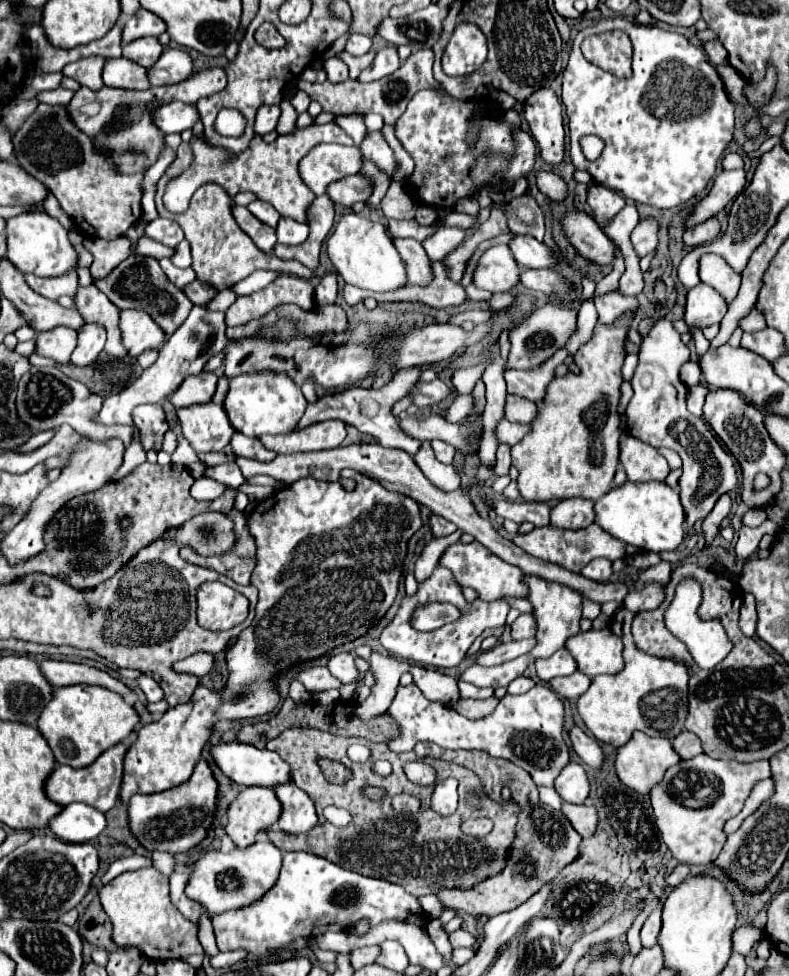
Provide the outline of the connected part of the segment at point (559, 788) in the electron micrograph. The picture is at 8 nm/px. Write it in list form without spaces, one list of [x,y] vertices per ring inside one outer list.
[[[570,762],[562,768],[558,778],[554,780],[554,788],[562,796],[562,800],[566,800],[570,804],[582,804],[590,792],[586,772],[576,762]]]

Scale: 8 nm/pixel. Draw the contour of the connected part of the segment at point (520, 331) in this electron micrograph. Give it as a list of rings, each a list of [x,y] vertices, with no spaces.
[[[546,304],[538,308],[532,316],[528,316],[522,324],[512,328],[510,332],[510,356],[506,362],[506,368],[518,368],[518,370],[530,370],[534,366],[540,366],[546,358],[550,358],[560,346],[566,344],[570,334],[576,330],[576,312],[562,310],[558,306]]]

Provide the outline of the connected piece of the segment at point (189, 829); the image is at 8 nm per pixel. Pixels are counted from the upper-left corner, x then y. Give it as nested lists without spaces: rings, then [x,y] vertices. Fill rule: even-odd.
[[[200,760],[184,784],[158,792],[158,794],[136,794],[128,802],[128,828],[132,836],[148,850],[148,852],[186,852],[196,846],[204,836],[208,826],[212,824],[212,816],[216,812],[216,780],[210,772],[206,760]]]

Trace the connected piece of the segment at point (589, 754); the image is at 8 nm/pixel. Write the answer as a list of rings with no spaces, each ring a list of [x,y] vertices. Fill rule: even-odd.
[[[572,726],[568,734],[570,734],[570,740],[572,740],[572,748],[580,756],[580,760],[584,764],[588,764],[590,768],[600,768],[602,760],[604,760],[604,754],[598,746],[598,740],[584,734],[578,726]]]

